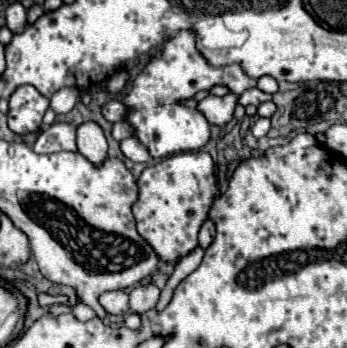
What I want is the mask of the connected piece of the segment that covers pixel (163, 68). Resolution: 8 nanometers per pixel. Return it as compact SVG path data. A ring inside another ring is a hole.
M181 30L175 36L171 36L167 40L167 44L163 46L161 54L151 58L149 64L137 74L137 78L131 84L131 90L127 92L127 96L121 100L125 106L125 120L133 126L133 134L137 136L137 140L149 150L151 158L165 158L171 154L179 154L179 152L189 152L189 150L199 150L209 142L211 136L211 124L207 122L207 118L197 110L197 108L189 108L185 104L181 104L183 100L193 98L199 90L209 90L217 84L225 84L231 90L247 90L257 86L255 78L249 78L245 74L245 70L239 64L231 64L231 66L211 66L203 54L195 48L195 32L193 30Z

